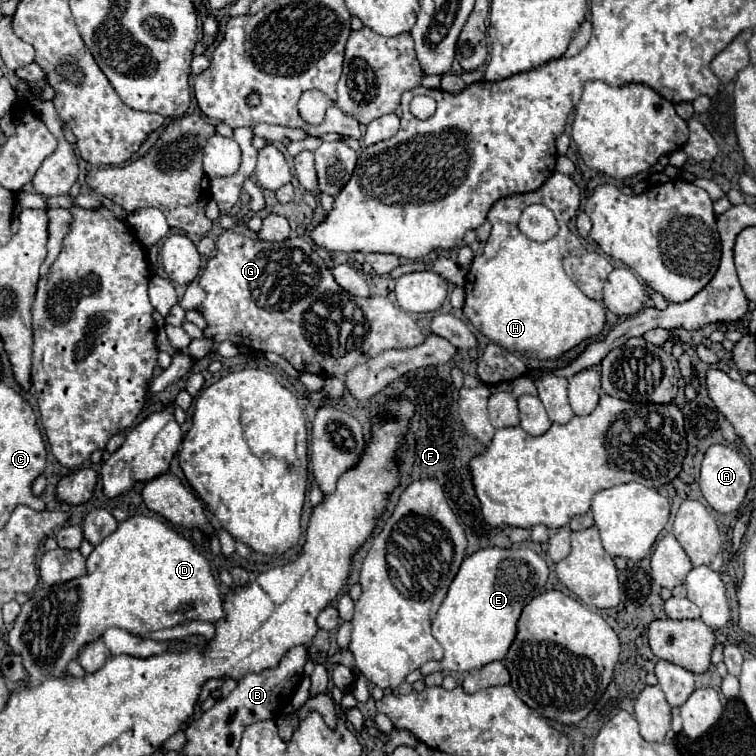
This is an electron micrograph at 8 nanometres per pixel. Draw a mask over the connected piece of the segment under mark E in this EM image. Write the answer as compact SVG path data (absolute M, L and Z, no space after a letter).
M488 547L466 557L432 621L432 635L444 649L442 669L464 673L504 659L522 607L546 591L548 573L548 563L530 547Z

